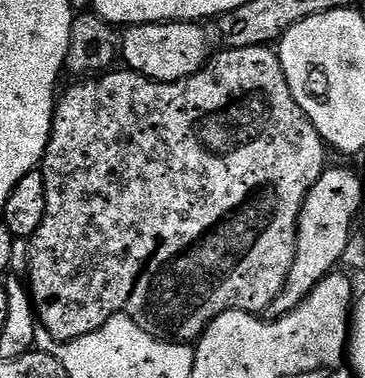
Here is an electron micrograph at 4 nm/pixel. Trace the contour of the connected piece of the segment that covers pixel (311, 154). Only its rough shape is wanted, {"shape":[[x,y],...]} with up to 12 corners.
{"shape":[[271,45],[59,95],[39,325],[259,315],[325,172]]}

